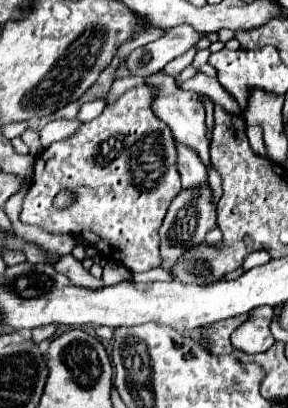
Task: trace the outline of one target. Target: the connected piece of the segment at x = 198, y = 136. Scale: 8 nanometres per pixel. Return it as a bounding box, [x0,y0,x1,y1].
[147,74,211,168]

